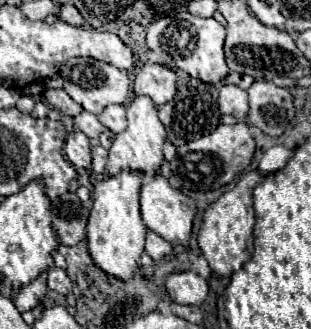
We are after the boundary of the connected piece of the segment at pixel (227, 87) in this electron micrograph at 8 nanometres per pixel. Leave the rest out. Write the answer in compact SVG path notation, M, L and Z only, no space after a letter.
M224 84L218 94L218 104L222 114L232 114L232 116L242 116L246 118L248 114L248 94L236 84Z

